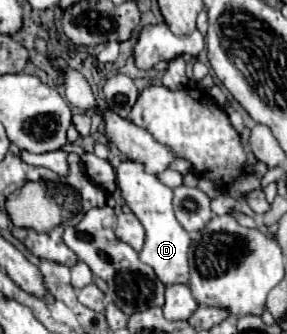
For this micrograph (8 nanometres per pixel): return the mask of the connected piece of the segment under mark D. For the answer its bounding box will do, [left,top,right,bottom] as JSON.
[117,160,189,284]

